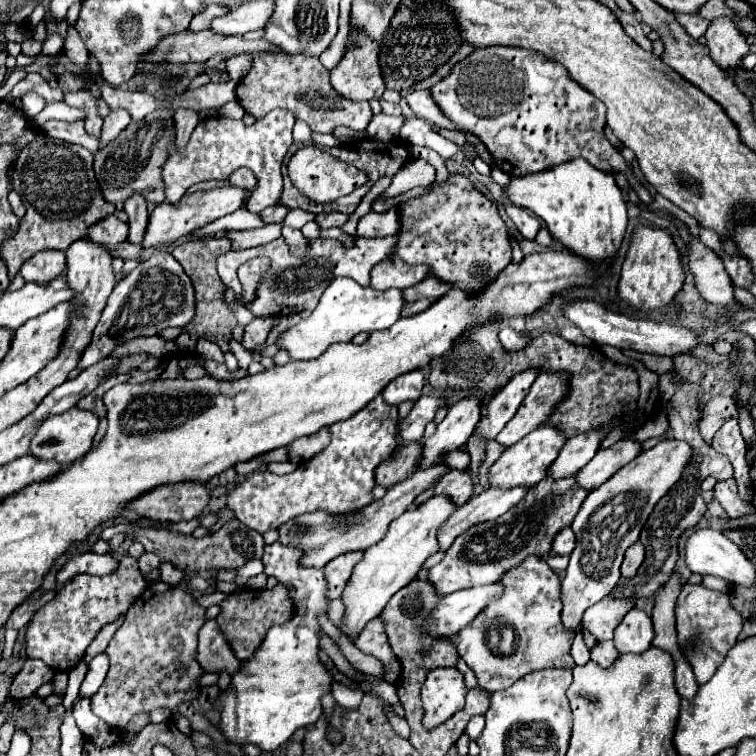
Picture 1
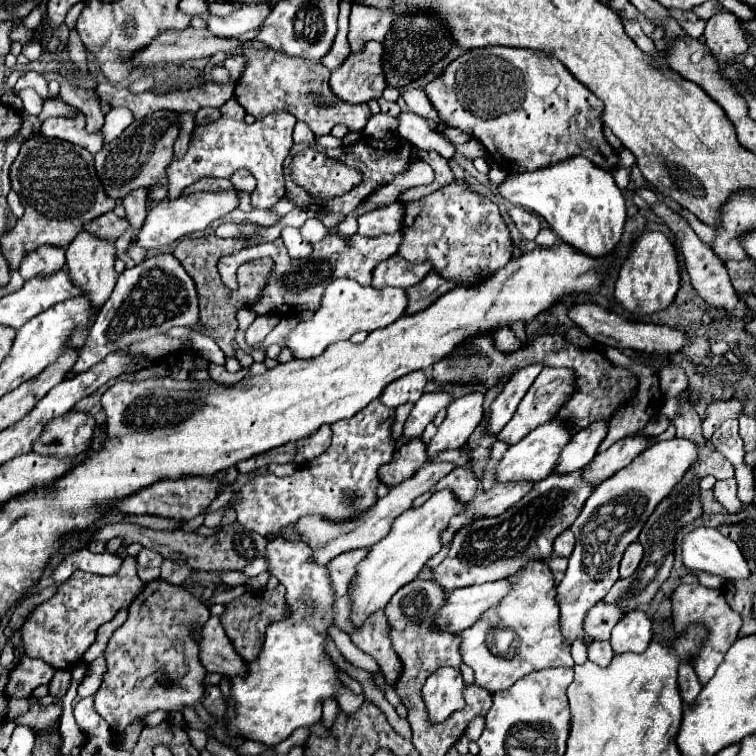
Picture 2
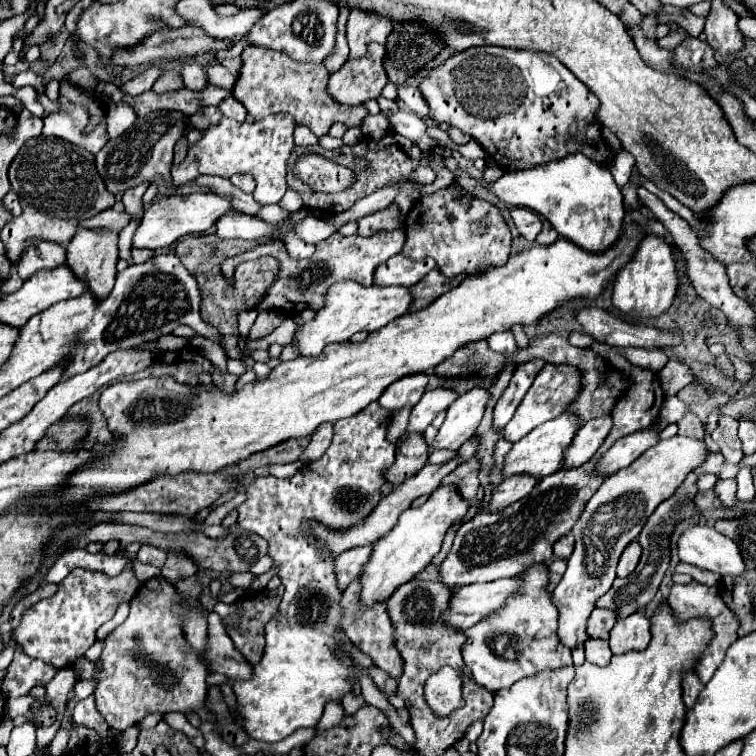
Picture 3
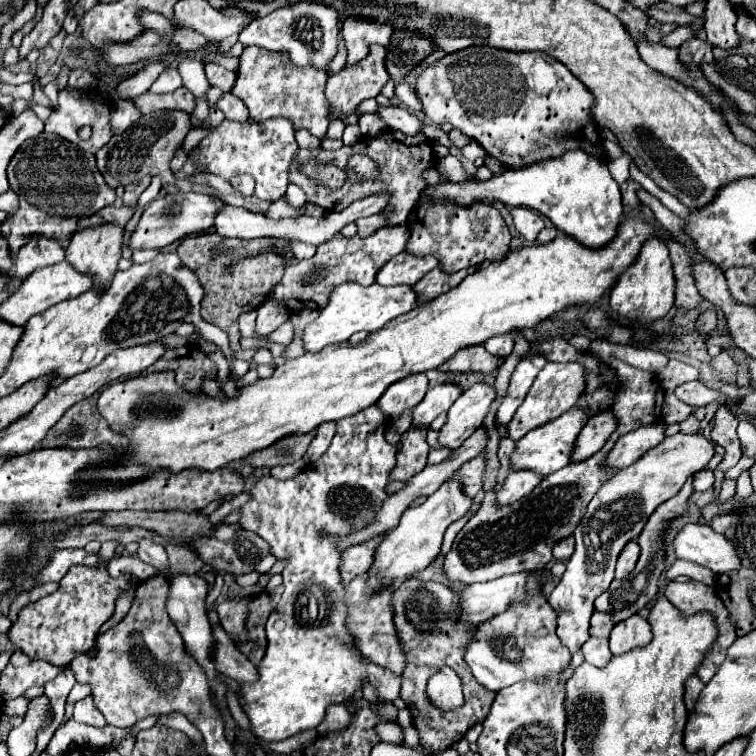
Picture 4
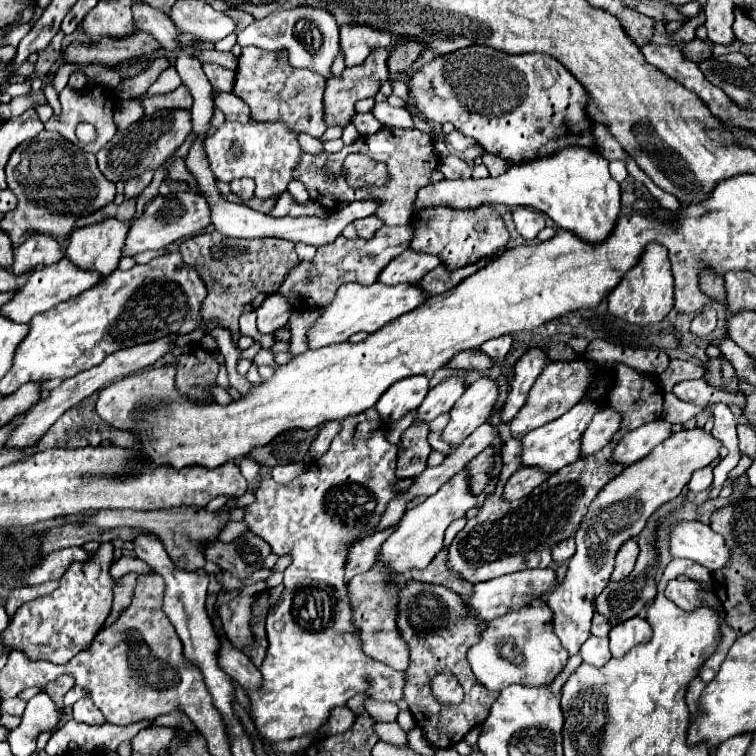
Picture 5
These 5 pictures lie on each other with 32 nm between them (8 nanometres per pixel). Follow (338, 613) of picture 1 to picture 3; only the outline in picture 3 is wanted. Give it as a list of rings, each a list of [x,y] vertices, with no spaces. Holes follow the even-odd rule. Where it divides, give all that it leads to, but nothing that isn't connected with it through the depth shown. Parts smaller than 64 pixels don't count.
[[[354,580],[350,582],[350,586],[344,590],[344,596],[340,600],[340,604],[344,604],[344,618],[342,618],[342,628],[344,632],[348,634],[348,638],[352,640],[352,644],[368,654],[372,658],[372,662],[382,668],[384,672],[388,672],[390,676],[398,678],[402,674],[402,668],[404,668],[404,658],[400,656],[396,644],[394,644],[394,628],[392,628],[392,622],[388,618],[388,610],[386,610],[386,602],[376,602],[372,606],[366,606],[362,604],[360,600],[360,580]]]

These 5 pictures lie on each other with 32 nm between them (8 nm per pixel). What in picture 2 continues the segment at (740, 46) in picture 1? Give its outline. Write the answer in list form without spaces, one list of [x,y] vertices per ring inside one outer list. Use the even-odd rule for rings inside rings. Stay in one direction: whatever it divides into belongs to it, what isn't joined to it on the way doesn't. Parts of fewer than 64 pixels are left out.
[[[720,6],[718,12],[706,22],[704,36],[706,36],[708,48],[712,50],[712,54],[718,62],[732,60],[738,54],[746,52],[746,48],[748,48],[748,42],[740,28],[738,18],[724,6]]]

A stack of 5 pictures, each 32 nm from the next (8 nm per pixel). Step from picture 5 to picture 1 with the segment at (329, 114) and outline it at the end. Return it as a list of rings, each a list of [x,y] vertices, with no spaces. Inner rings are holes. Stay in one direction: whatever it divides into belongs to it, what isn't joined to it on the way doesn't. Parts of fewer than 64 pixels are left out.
[[[366,36],[348,38],[348,52],[332,70],[332,88],[352,102],[382,98],[384,78],[378,64],[380,44]]]

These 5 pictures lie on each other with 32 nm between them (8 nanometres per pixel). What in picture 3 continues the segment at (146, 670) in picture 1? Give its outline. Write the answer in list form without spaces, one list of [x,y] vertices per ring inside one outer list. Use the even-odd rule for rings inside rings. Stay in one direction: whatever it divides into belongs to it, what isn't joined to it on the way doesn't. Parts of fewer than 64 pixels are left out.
[[[164,576],[160,578],[150,578],[146,584],[142,584],[132,598],[130,614],[124,624],[120,624],[116,630],[112,630],[104,638],[104,648],[102,656],[96,662],[90,662],[88,658],[80,656],[74,664],[72,670],[78,674],[78,680],[94,680],[94,698],[97,710],[106,718],[110,728],[116,730],[126,730],[134,724],[138,724],[146,714],[168,714],[168,712],[182,712],[182,714],[196,714],[198,710],[206,710],[206,694],[208,694],[208,684],[206,684],[206,668],[196,656],[196,652],[190,648],[190,644],[184,640],[182,628],[178,626],[180,620],[176,620],[170,612],[172,604],[172,584],[166,582]]]

